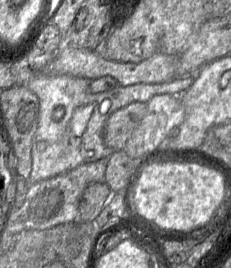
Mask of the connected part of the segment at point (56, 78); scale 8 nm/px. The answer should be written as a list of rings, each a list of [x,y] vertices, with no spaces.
[[[35,74],[27,83],[22,83],[37,96],[39,102],[39,121],[31,149],[32,167],[29,183],[34,184],[55,177],[89,162],[108,159],[110,154],[116,151],[110,151],[105,145],[103,127],[113,112],[133,102],[147,103],[155,95],[181,95],[192,85],[193,81],[194,77],[176,77],[166,83],[117,85],[108,91],[91,93],[89,90],[90,80],[85,78],[72,75]]]

